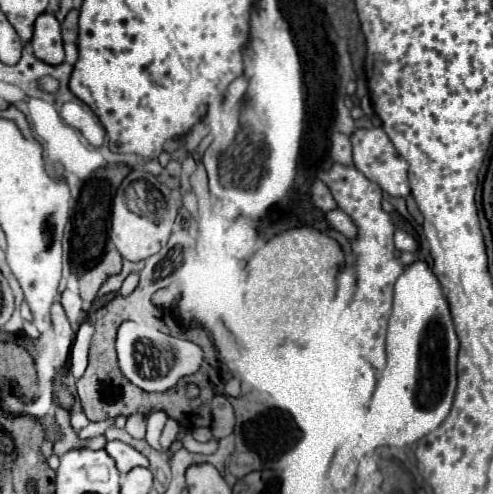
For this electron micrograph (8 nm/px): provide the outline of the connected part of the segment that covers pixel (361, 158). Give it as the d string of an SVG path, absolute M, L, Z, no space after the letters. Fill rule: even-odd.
M358 128L350 136L352 148L354 148L354 166L368 176L368 180L380 184L380 188L390 194L390 196L408 196L410 194L410 184L408 184L408 162L398 156L396 148L392 146L390 138L382 128Z

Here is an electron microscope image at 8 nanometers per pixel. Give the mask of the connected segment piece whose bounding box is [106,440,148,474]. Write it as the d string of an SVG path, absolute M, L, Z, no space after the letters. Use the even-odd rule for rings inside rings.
M112 440L106 444L106 452L114 458L114 462L122 474L130 472L134 466L148 466L148 458L144 454L140 454L138 450L134 450L126 442Z

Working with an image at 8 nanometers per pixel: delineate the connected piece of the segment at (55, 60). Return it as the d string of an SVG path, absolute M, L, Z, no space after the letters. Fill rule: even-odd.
M42 12L36 18L32 50L34 50L34 56L44 60L46 64L62 64L64 62L60 22L52 12Z

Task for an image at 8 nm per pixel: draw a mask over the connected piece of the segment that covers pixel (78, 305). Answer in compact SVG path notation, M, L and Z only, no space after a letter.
M66 288L62 292L62 306L64 306L64 312L70 320L70 324L74 326L74 330L84 322L86 314L84 314L84 308L82 308L82 300L80 300L80 294L76 288Z

